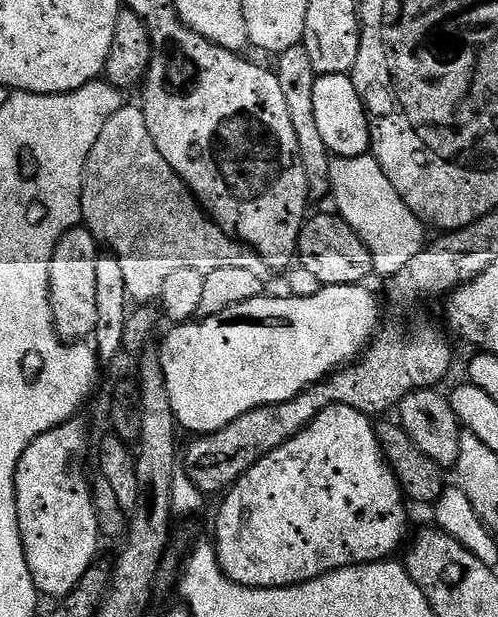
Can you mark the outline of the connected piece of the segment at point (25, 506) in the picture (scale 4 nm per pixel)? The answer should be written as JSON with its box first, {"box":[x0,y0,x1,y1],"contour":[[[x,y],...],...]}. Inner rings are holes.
{"box":[16,417,102,600],"contour":[[[74,417],[50,432],[38,436],[22,452],[22,460],[16,469],[16,507],[18,524],[24,545],[26,564],[41,595],[49,594],[56,600],[63,600],[73,594],[82,576],[93,569],[96,545],[102,542],[100,525],[96,519],[96,509],[92,503],[92,482],[84,475],[84,457],[88,454],[88,426]]]}

